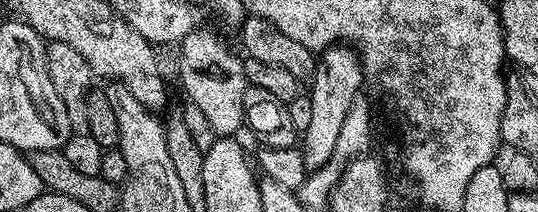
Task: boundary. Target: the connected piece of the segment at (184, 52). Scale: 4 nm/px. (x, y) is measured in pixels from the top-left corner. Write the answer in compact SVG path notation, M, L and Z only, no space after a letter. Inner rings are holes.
M198 29L187 33L176 48L177 75L181 78L181 87L185 90L185 99L193 103L207 117L211 129L219 137L233 137L237 130L242 130L245 121L245 110L243 109L243 93L247 86L245 77L245 65L240 54L233 55L233 51L213 31Z

